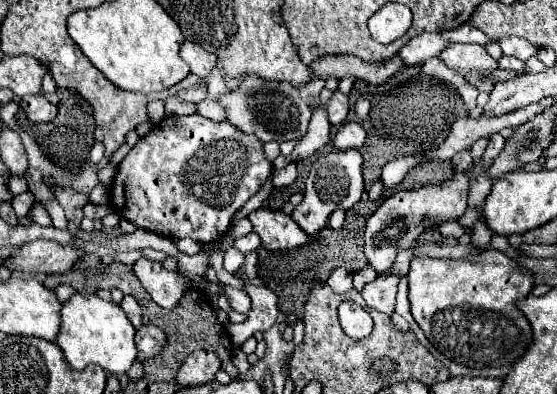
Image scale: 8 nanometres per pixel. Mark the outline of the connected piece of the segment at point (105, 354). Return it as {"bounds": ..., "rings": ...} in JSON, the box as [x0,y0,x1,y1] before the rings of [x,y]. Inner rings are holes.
{"bounds":[56,292,136,374],"rings":[[[76,292],[62,306],[62,328],[56,344],[62,348],[66,362],[76,370],[84,370],[88,364],[96,364],[110,374],[124,374],[136,360],[134,334],[134,326],[118,304],[106,302],[96,294]]]}

